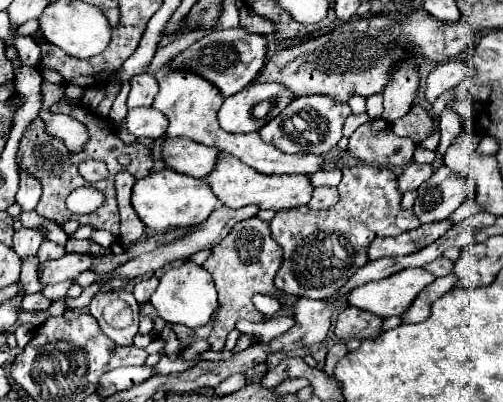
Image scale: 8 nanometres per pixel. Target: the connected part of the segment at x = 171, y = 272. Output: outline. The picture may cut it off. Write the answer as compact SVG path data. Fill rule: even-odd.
M190 259L184 261L180 267L168 269L162 275L160 285L154 291L154 295L152 295L150 301L152 301L152 305L158 311L158 315L164 321L182 323L182 325L186 325L190 329L206 325L210 321L210 315L218 307L218 303L216 303L216 289L214 289L214 283L212 283L210 273L202 265L198 265L198 263L190 261Z

